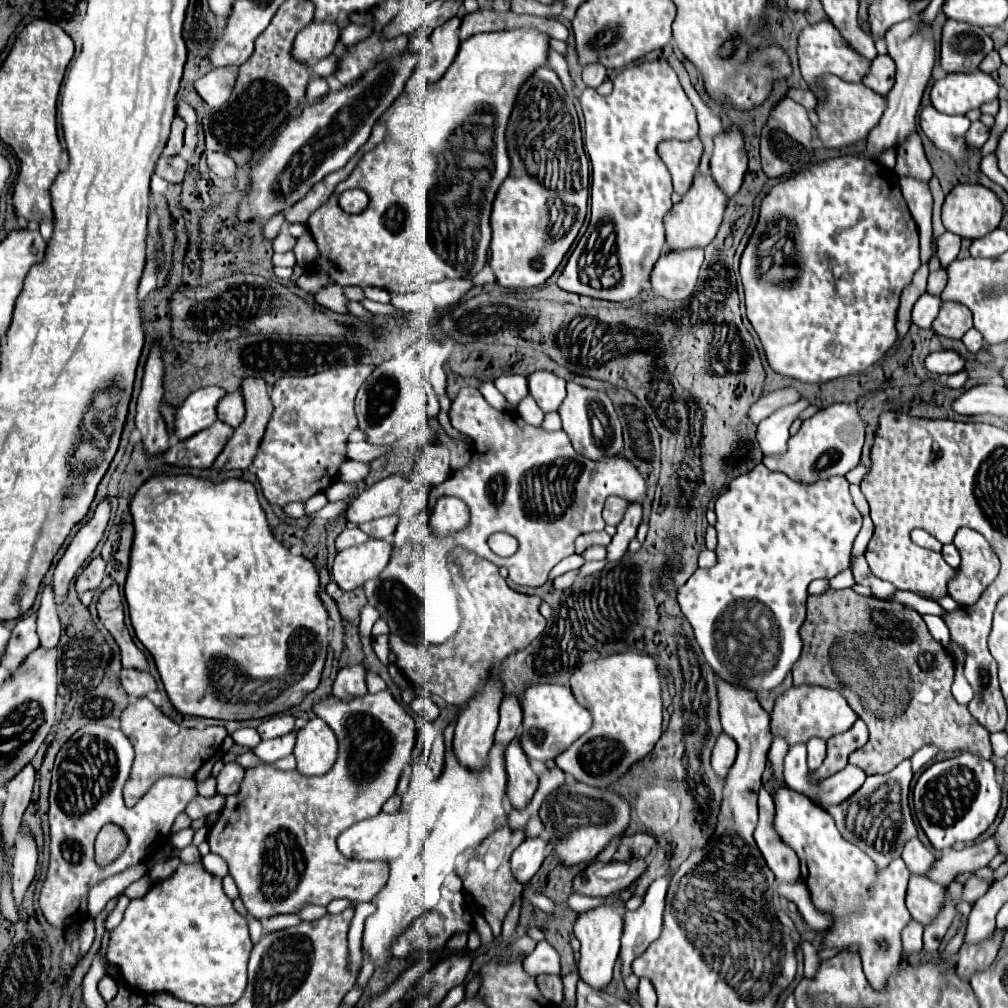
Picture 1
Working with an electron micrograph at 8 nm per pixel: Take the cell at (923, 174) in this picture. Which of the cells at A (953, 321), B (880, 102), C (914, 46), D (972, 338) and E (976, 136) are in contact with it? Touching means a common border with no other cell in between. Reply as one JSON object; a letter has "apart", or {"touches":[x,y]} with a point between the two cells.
{"A":"apart","B":"apart","C":{"touches":[906,141]},"D":"apart","E":"apart"}

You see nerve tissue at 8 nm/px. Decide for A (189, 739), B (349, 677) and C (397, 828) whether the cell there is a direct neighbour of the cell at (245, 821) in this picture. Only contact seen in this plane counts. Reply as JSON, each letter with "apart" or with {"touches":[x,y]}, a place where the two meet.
{"A":"apart","B":{"touches":[347,701]},"C":{"touches":[353,858]}}

